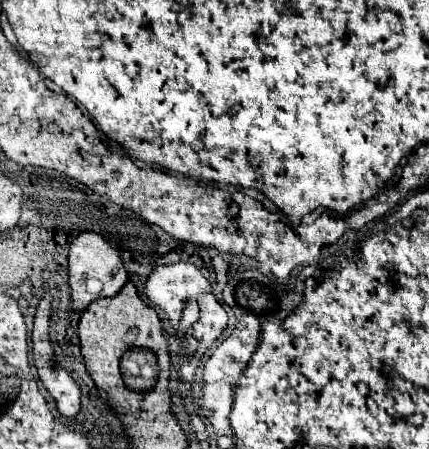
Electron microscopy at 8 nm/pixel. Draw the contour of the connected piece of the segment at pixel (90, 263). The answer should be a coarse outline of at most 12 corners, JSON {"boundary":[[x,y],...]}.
{"boundary":[[80,233],[68,251],[72,311],[86,281],[100,281],[100,297],[114,297],[128,281],[118,251],[98,233]]}

